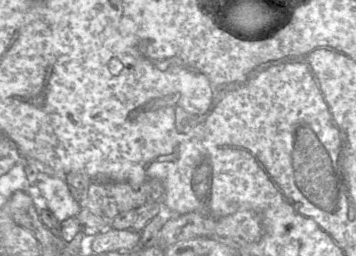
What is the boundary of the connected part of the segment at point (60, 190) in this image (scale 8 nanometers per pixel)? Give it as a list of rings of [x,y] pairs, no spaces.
[[[39,171],[35,191],[45,199],[47,209],[58,222],[76,217],[81,209],[65,183],[64,175],[49,175]]]

